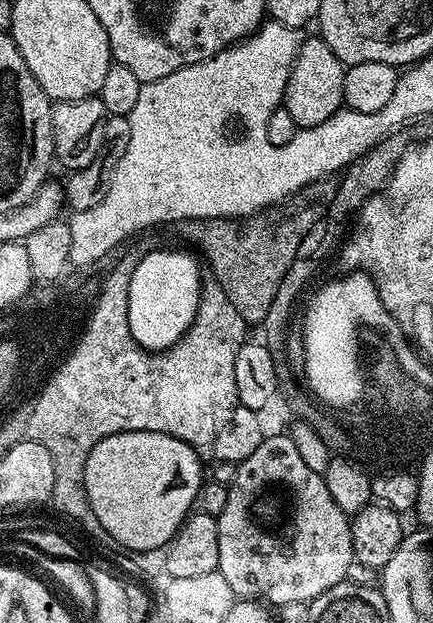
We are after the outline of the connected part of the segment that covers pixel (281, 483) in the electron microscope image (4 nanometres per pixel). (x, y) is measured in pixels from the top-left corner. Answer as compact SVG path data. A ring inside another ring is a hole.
M266 436L249 458L238 464L233 484L229 486L227 507L223 507L217 517L217 572L227 579L237 599L260 601L273 607L311 602L350 576L349 568L355 565L350 524L346 513L335 507L335 499L331 499L331 491L327 491L324 476L307 467L291 437Z

